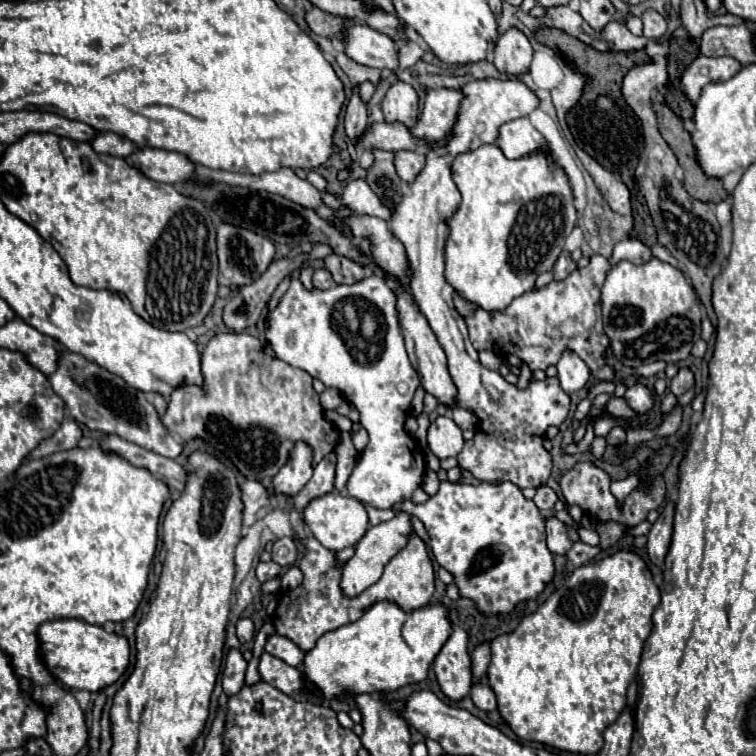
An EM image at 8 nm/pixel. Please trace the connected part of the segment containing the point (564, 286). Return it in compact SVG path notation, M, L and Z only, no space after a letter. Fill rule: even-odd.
M595 254L589 266L575 270L565 280L553 280L543 288L525 292L501 312L487 312L481 306L475 306L461 298L457 292L453 294L453 304L469 328L469 338L475 350L489 350L499 356L515 354L531 368L531 372L555 366L561 354L565 350L571 350L577 352L579 358L587 364L593 378L613 380L615 370L603 360L603 352L609 348L609 338L603 332L601 322L601 286L609 270L609 260Z

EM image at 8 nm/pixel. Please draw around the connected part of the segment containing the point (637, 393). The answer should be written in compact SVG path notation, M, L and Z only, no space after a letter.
M641 382L629 386L629 388L625 390L625 394L623 394L623 400L627 402L627 406L629 406L633 412L639 412L639 414L641 414L641 412L649 412L649 410L653 408L653 404L655 404L653 392L651 392L647 386L643 386Z

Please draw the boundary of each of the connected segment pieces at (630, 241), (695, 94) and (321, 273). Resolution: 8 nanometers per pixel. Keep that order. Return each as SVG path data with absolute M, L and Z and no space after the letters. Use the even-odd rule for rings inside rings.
M625 238L621 242L615 244L611 260L613 262L621 262L621 260L629 260L633 264L643 264L651 258L651 250L649 246L645 246L643 242L639 242L637 238Z
M699 56L691 62L691 66L685 70L685 74L681 78L681 84L685 88L685 96L691 102L697 102L705 84L729 80L739 70L741 70L741 64L731 56L719 56L719 58Z
M323 268L323 270L315 270L315 272L313 272L313 286L315 286L317 290L327 290L327 288L335 286L329 270L325 270L325 268Z

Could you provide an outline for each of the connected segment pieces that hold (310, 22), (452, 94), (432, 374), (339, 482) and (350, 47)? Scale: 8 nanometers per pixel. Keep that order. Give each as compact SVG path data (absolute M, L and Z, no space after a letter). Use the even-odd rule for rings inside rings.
M313 8L311 12L307 12L305 22L313 34L327 36L327 38L335 38L335 30L339 30L339 26L347 26L345 18L335 18L319 8Z
M453 88L429 90L423 112L417 118L411 132L415 136L431 140L431 142L447 136L457 122L459 102L463 98L465 98L465 94L461 90L453 90Z
M397 286L395 290L397 290L397 310L399 310L399 318L401 318L401 330L403 330L407 354L409 354L409 360L411 360L413 368L417 370L417 374L421 378L421 386L429 394L433 394L439 404L443 404L447 408L455 408L457 388L455 388L455 384L449 376L447 358L445 358L445 352L443 352L441 344L437 342L433 330L427 326L427 318L423 318L423 314L419 314L419 308L413 302L413 296L407 290L403 290L403 286Z
M341 432L339 442L335 446L337 452L337 472L335 472L335 488L341 490L359 458L359 452L355 450L353 442L351 442L351 432Z
M359 22L351 24L345 30L345 54L357 64L379 68L379 70L395 70L397 68L397 44L391 42L385 34L371 30Z

